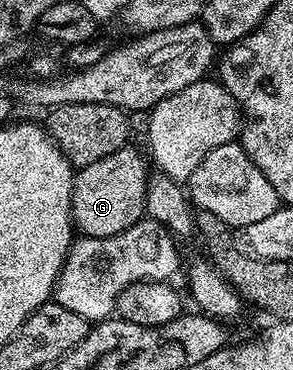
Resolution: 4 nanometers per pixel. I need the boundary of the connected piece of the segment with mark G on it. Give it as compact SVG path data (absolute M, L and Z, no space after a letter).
M125 145L110 157L79 168L72 180L72 222L84 237L114 237L145 218L150 163L138 148Z

